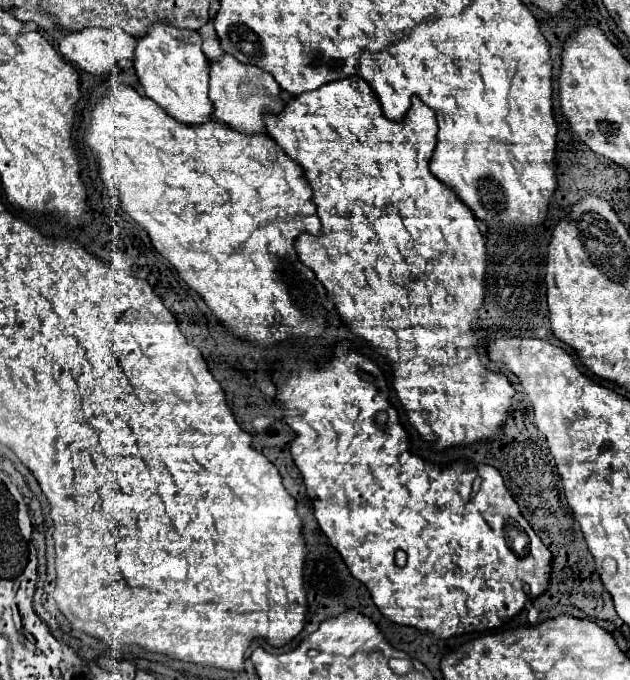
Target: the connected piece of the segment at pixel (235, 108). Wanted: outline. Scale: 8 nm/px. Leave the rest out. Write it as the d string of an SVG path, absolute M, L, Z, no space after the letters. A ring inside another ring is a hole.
M223 54L221 62L215 62L211 68L211 88L209 98L213 102L215 120L227 124L229 128L239 128L245 134L265 132L265 114L279 114L283 108L283 94L279 84L271 74L263 72L257 66L247 66L237 62L231 54Z

